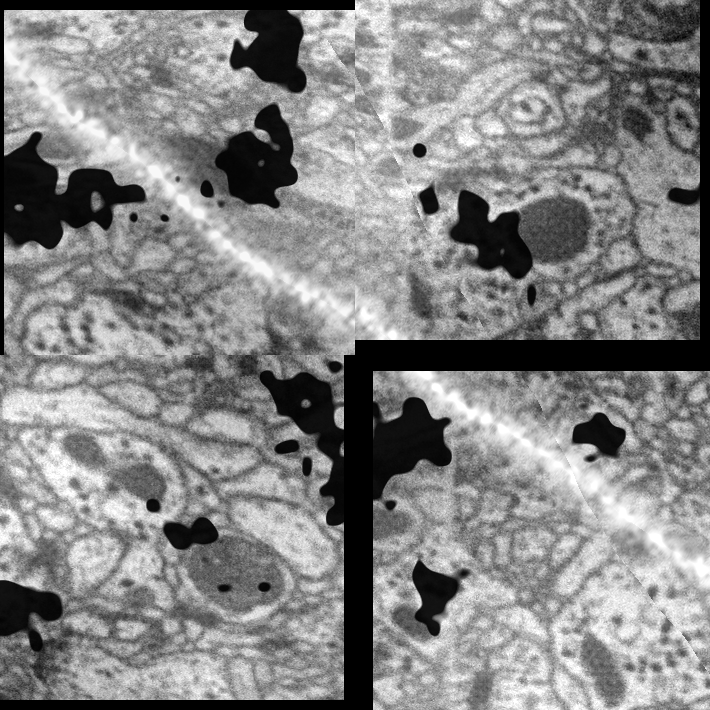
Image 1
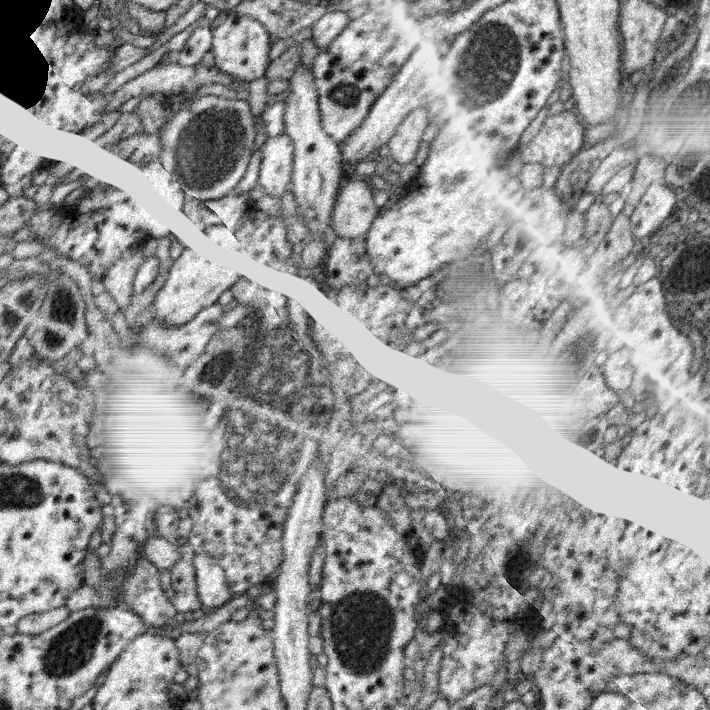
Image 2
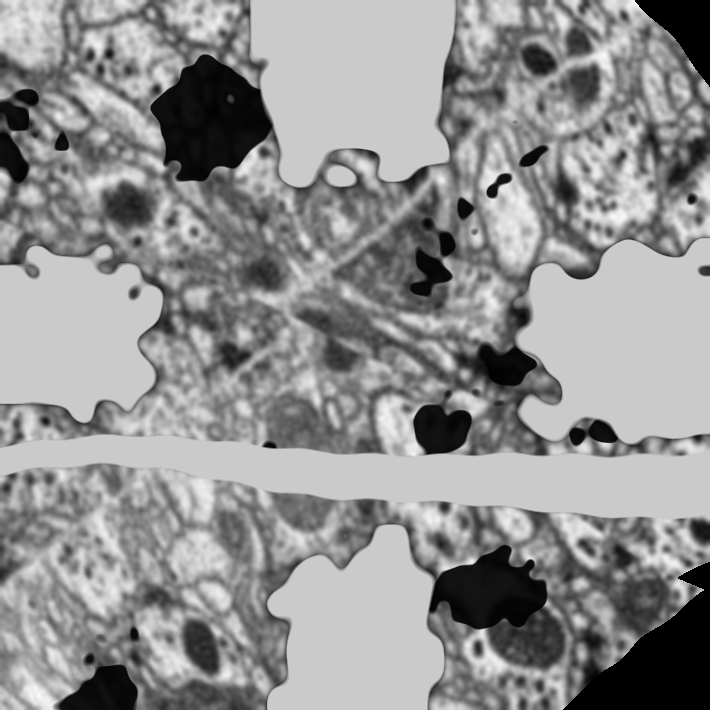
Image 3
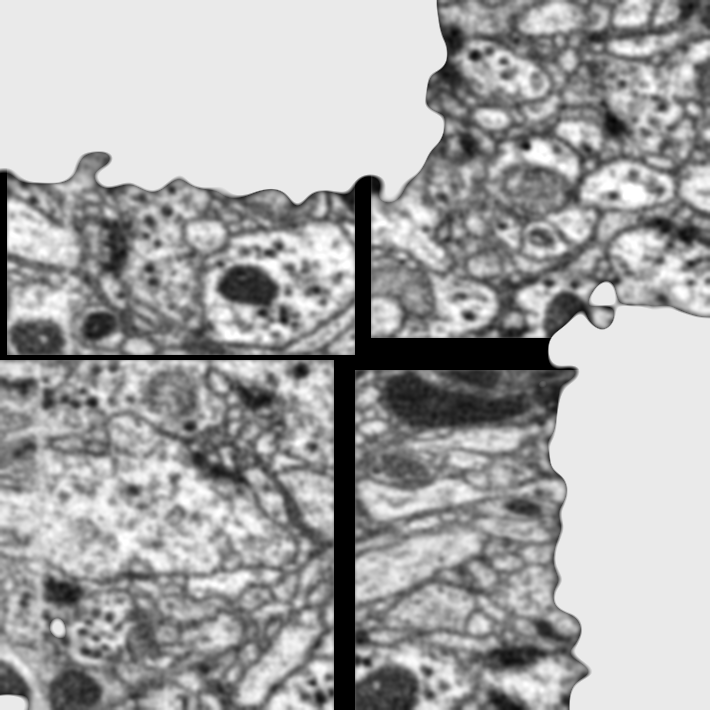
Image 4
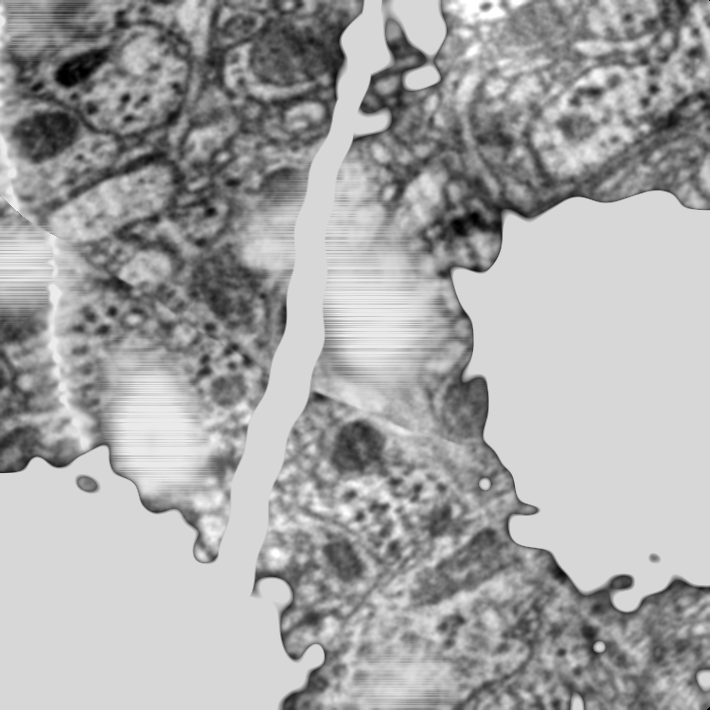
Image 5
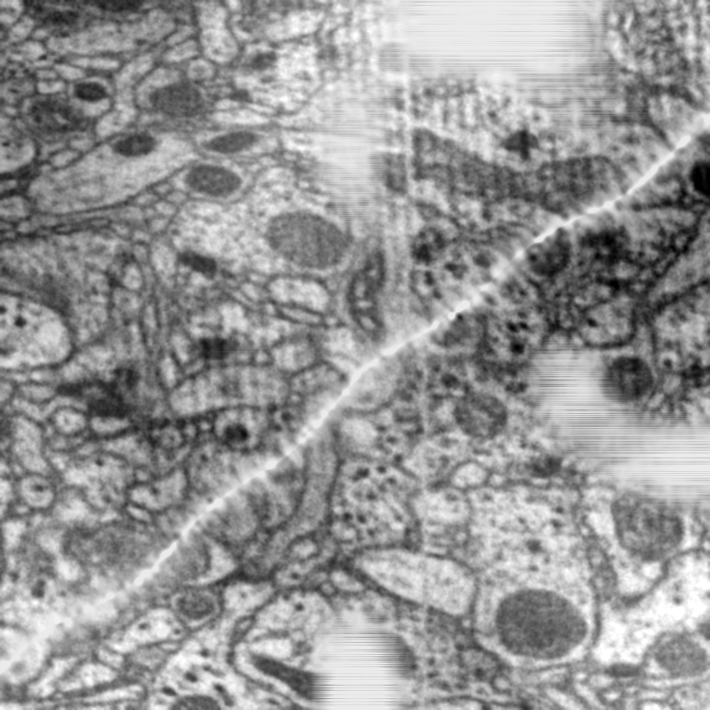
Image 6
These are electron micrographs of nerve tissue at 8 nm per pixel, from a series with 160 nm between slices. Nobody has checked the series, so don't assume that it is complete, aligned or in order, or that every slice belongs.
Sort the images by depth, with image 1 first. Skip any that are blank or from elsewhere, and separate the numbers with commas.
1, 2, 3, 4, 5, 6

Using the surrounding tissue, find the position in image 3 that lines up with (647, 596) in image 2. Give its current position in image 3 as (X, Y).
(16, 529)

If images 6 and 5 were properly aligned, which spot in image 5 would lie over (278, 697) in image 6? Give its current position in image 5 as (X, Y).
(96, 28)

